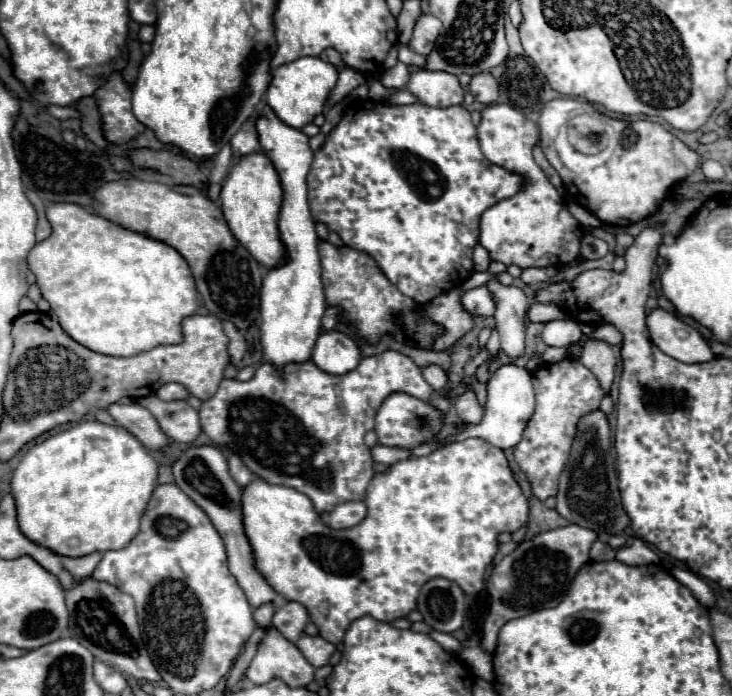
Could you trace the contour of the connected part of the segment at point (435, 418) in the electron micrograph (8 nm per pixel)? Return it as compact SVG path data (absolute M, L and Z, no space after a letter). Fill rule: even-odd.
M391 393L375 415L375 433L381 445L415 449L427 439L437 439L443 427L443 415L431 407L431 403L415 399L407 393Z

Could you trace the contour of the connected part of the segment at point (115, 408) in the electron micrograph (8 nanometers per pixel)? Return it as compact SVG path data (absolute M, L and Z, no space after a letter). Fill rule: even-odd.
M131 401L131 403L113 403L109 407L109 415L119 425L127 427L151 451L161 451L171 443L171 439L161 431L155 417L135 401Z

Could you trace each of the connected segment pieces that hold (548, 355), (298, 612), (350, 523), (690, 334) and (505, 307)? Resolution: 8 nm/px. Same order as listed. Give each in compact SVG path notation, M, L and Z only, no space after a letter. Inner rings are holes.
M553 347L553 349L547 349L547 351L543 353L543 361L545 361L545 363L559 363L559 361L563 361L567 355L569 355L569 353L567 353L565 349Z
M287 601L277 607L277 611L271 619L271 627L275 627L285 639L295 643L303 635L307 621L309 621L307 609L301 603Z
M363 501L359 503L339 503L329 515L327 515L327 525L333 529L347 529L355 527L363 517L367 515L367 507Z
M655 309L649 313L647 329L651 341L663 353L683 363L705 363L715 357L695 327L679 321L675 315L663 309Z
M489 281L487 287L497 303L495 321L501 337L501 349L511 359L517 359L525 353L525 315L529 299L519 287L505 287L497 281Z

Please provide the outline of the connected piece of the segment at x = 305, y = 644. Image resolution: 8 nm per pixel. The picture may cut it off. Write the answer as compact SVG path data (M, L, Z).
M303 635L295 645L299 647L299 651L303 653L303 657L305 657L313 667L323 667L323 665L327 665L331 653L335 651L335 645L329 643L329 641L325 641L325 639L319 637L319 635L313 635L313 637L311 637L311 635Z

